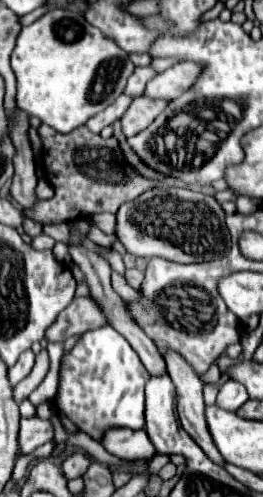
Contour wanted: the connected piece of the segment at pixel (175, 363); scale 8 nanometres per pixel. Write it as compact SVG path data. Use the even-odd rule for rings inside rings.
M166 350L164 354L168 374L176 386L176 400L178 400L178 418L182 420L182 426L192 436L194 442L206 452L210 460L216 464L224 464L222 456L218 456L218 450L214 448L214 442L210 440L210 434L206 432L206 418L204 418L204 398L202 398L202 380L196 374L196 370L188 364L188 360L178 354Z

